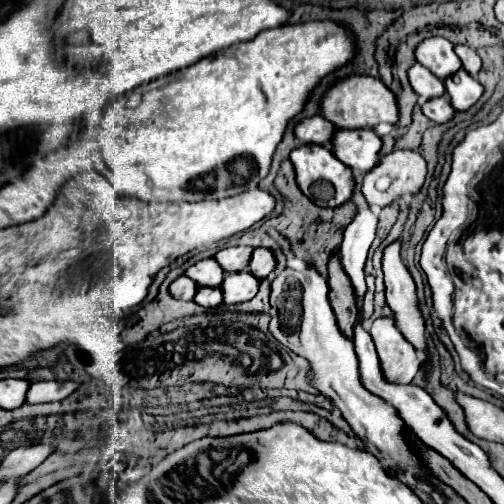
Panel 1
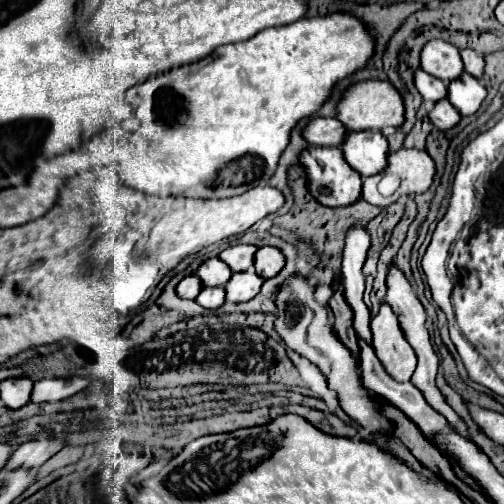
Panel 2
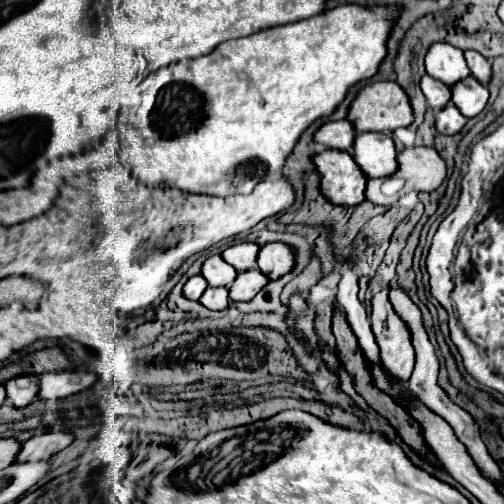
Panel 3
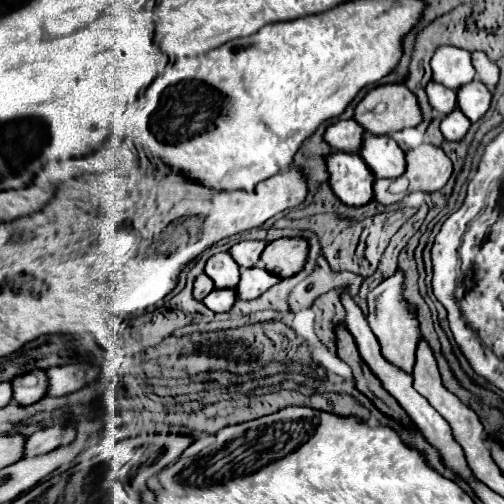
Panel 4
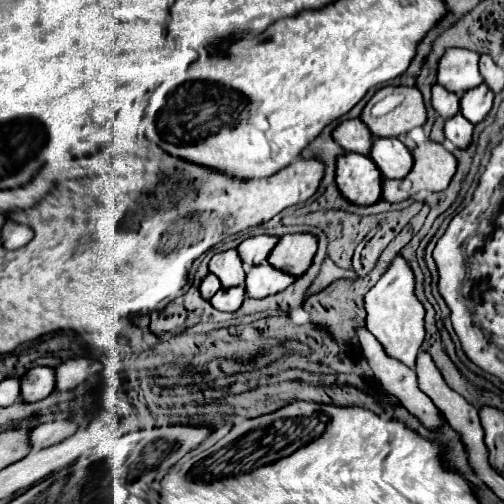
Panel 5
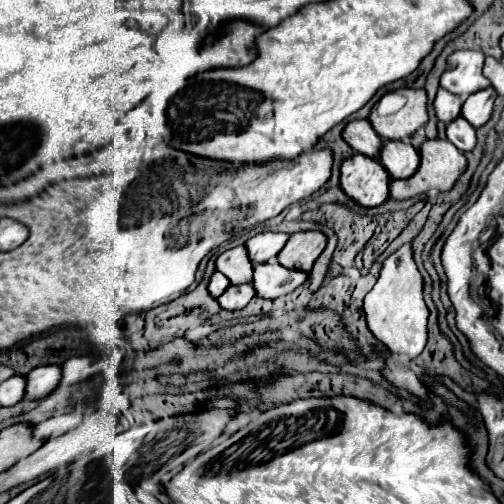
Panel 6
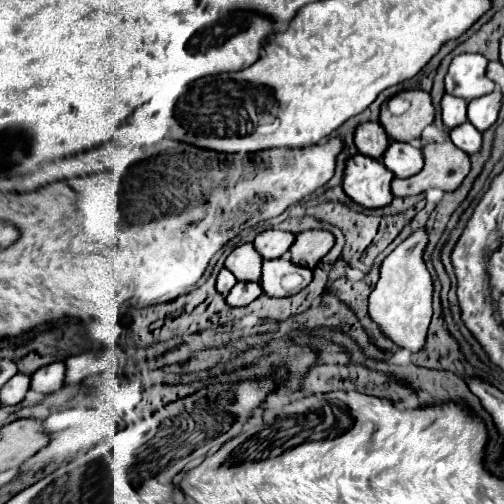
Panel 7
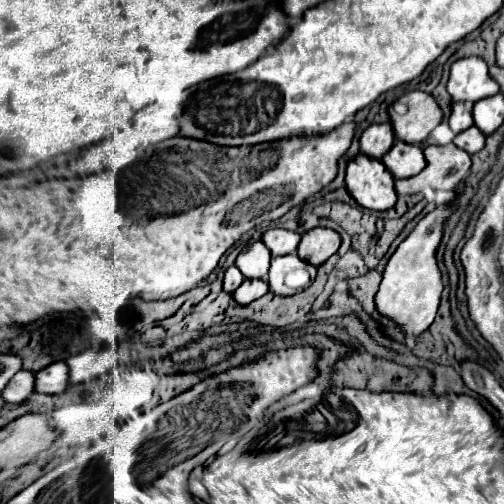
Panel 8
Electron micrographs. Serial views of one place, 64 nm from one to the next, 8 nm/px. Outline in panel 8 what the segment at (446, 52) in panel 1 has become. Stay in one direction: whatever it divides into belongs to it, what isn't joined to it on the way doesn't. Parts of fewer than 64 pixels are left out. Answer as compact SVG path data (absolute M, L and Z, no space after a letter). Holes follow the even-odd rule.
M472 56L456 60L452 64L448 80L448 94L452 100L478 102L496 92L500 92L500 86L490 78L488 66L482 58Z

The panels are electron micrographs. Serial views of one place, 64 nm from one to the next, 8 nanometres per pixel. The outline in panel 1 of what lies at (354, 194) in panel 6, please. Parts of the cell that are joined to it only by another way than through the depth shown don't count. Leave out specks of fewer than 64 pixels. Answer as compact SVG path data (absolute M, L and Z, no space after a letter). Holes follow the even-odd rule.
M304 144L290 154L290 160L296 170L298 186L308 198L316 200L312 186L318 180L330 182L334 186L334 198L330 200L334 206L342 206L352 198L352 188L356 186L354 172L346 164L336 160L330 148L318 144Z

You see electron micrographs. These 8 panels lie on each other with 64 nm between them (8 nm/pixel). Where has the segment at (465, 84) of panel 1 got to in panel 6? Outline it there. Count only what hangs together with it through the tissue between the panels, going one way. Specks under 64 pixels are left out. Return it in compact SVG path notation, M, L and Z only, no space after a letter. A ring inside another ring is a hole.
M486 88L486 90L480 90L476 94L470 94L468 100L464 102L462 106L462 116L474 126L474 128L480 128L484 126L490 116L492 116L492 110L494 110L494 100L496 100L496 90L494 88Z

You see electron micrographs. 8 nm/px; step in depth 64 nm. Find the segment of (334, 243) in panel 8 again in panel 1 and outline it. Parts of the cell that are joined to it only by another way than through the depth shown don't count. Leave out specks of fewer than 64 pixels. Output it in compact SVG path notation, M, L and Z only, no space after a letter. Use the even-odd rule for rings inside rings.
M256 248L252 252L252 260L250 260L250 272L258 278L264 280L266 276L270 276L276 270L276 256L272 250L268 248Z

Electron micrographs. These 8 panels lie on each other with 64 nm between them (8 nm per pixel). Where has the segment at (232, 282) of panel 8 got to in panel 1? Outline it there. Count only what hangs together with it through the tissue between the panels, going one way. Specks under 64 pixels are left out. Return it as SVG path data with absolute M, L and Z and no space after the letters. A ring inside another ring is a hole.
M180 276L178 280L174 280L170 284L170 294L174 298L180 298L180 300L192 300L196 296L196 290L198 290L196 282L188 276Z

